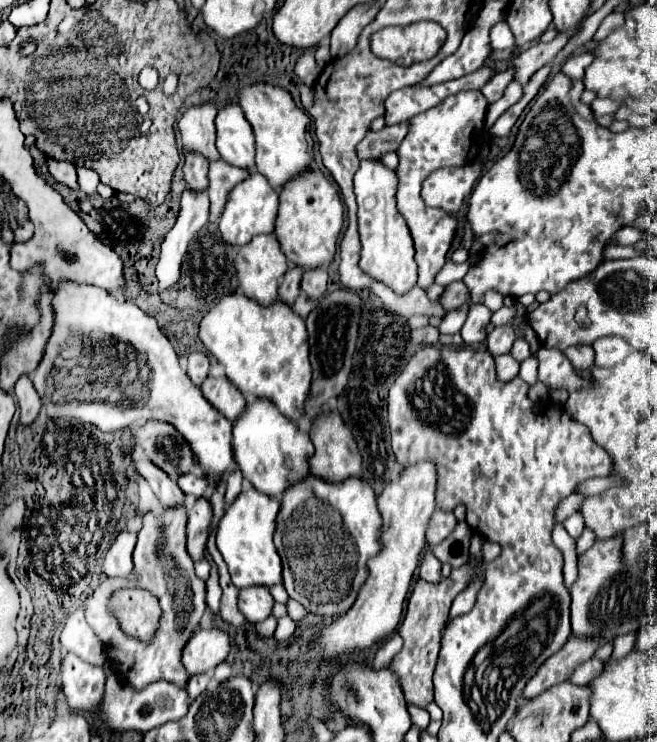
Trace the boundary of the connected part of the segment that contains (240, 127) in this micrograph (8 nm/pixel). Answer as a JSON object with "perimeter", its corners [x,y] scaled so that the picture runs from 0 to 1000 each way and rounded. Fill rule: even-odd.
{"perimeter":[[[349,140],[333,148],[327,167],[336,213],[382,235],[388,229],[388,183],[370,148],[361,140]]]}

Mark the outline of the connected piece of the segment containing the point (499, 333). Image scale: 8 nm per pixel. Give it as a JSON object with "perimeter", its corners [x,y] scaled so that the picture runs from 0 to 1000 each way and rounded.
{"perimeter":[[[769,437],[769,439],[756,439],[750,442],[750,447],[741,453],[741,469],[750,480],[756,477],[772,477],[781,466],[784,458],[784,442],[781,437]]]}

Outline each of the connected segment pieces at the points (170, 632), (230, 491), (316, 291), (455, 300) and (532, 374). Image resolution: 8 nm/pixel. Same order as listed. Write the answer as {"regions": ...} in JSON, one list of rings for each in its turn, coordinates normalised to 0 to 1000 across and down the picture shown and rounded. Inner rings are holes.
{"regions":[[[[282,679],[251,685],[242,693],[224,690],[218,695],[218,712],[209,722],[209,733],[202,741],[202,760],[205,760],[202,771],[184,782],[172,782],[172,779],[160,782],[142,798],[132,814],[129,833],[142,846],[142,852],[148,854],[148,860],[160,868],[163,889],[190,889],[184,911],[190,911],[193,922],[205,930],[218,930],[224,922],[233,922],[239,916],[254,916],[269,922],[272,927],[282,927],[288,916],[288,908],[275,892],[275,881],[291,854],[303,846],[306,830],[315,819],[312,817],[315,795],[312,795],[312,784],[300,779],[294,755],[282,739],[282,728],[285,728],[282,712],[285,712]],[[178,792],[227,792],[227,798],[233,798],[245,809],[245,822],[248,822],[245,852],[239,852],[239,863],[233,868],[209,868],[209,863],[196,863],[196,857],[190,857],[178,846],[175,841],[178,836],[172,836],[172,830],[166,830],[166,825],[160,822],[166,803]]],[[[355,633],[349,642],[346,642],[346,663],[342,663],[342,682],[349,682],[358,668],[367,663],[367,647],[370,647],[370,639],[364,633]]],[[[482,361],[476,367],[461,367],[458,391],[473,404],[486,404],[495,396],[495,391],[498,391],[498,364],[495,361]]],[[[689,380],[683,385],[677,385],[677,394],[671,396],[671,402],[665,404],[665,410],[671,410],[680,420],[702,412],[708,407],[708,399],[714,399],[708,394],[708,383],[705,380]]],[[[805,480],[799,488],[793,488],[793,499],[790,499],[790,509],[799,512],[802,518],[814,518],[817,515],[817,482]]]]}

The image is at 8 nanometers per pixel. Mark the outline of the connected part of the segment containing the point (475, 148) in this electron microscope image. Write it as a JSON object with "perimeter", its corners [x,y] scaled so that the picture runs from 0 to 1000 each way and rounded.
{"perimeter":[[[714,121],[699,124],[693,129],[677,132],[662,146],[635,154],[623,164],[623,181],[610,191],[604,210],[607,224],[601,229],[607,248],[604,248],[604,280],[616,291],[629,326],[632,326],[632,353],[638,356],[638,385],[650,388],[659,383],[665,367],[674,361],[680,350],[680,340],[696,307],[689,291],[674,286],[671,280],[656,280],[641,267],[641,251],[647,240],[677,224],[708,224],[714,218],[714,208],[729,208],[729,178],[723,175],[723,164],[735,164],[738,173],[738,151],[741,135],[732,124]]]}

